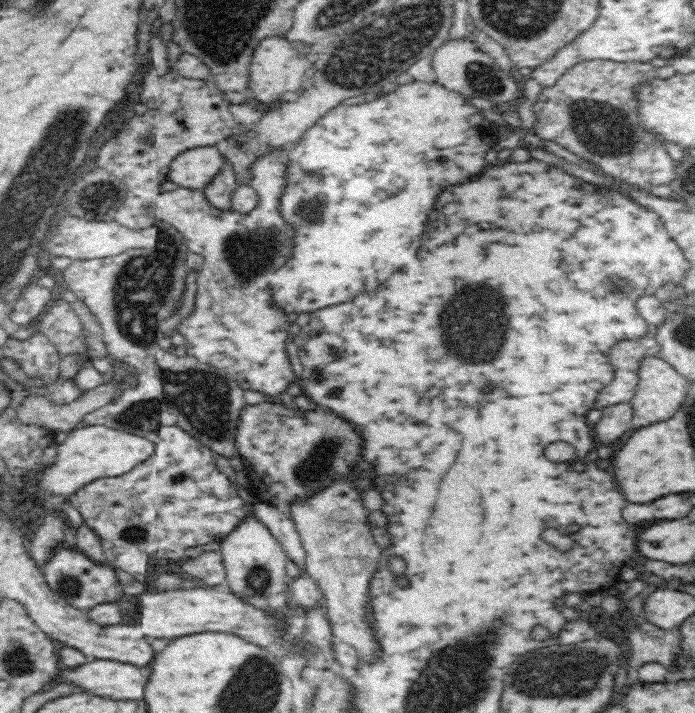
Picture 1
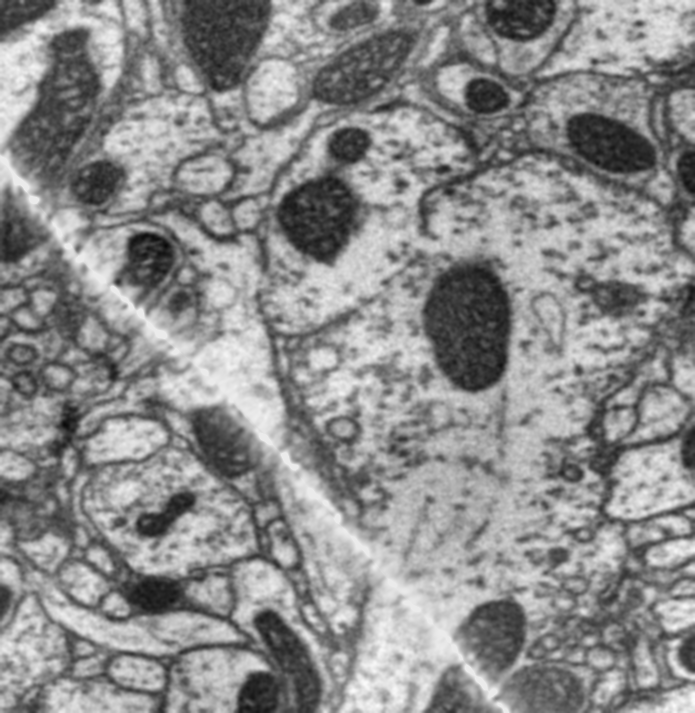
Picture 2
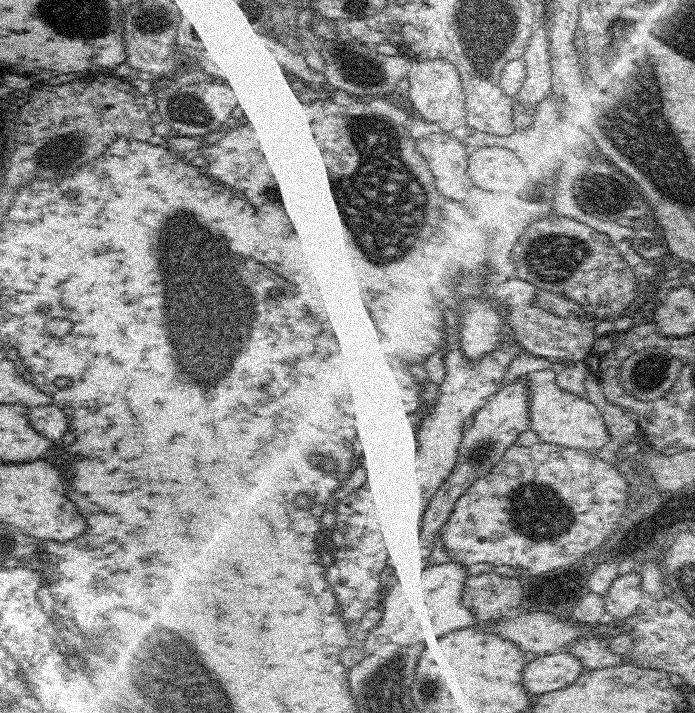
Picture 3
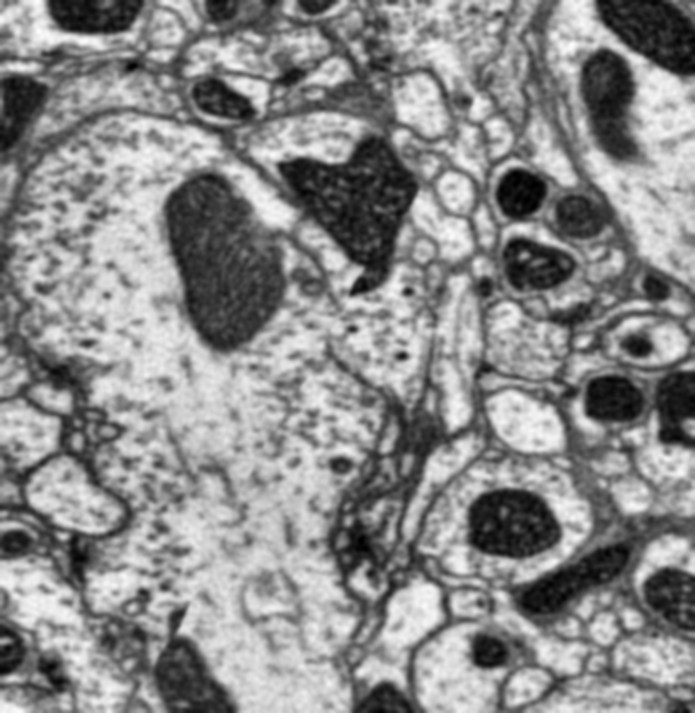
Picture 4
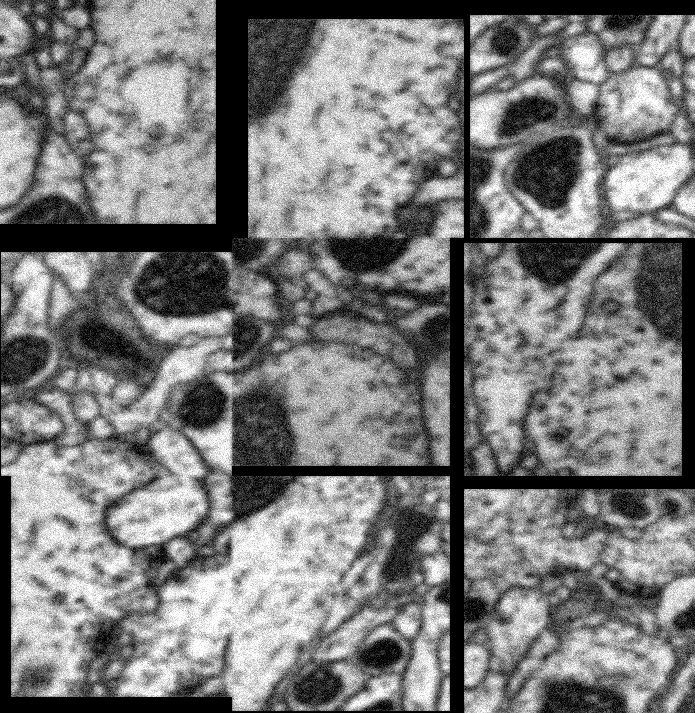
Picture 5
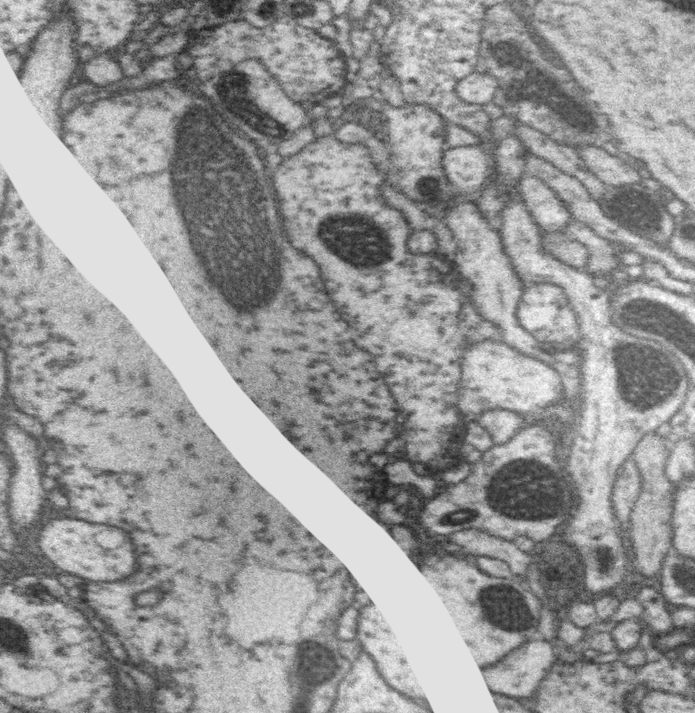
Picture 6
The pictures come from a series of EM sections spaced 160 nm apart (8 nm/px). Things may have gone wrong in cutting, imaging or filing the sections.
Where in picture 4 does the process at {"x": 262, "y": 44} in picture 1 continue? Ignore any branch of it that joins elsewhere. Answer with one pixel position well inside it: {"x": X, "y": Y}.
{"x": 417, "y": 100}

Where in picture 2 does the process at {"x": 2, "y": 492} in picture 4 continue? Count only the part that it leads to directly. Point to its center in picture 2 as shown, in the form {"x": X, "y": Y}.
{"x": 661, "y": 411}

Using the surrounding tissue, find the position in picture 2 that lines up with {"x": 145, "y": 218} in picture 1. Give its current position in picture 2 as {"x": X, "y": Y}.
{"x": 139, "y": 196}

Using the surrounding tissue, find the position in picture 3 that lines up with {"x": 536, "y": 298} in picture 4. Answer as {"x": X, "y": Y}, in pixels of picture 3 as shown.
{"x": 561, "y": 282}

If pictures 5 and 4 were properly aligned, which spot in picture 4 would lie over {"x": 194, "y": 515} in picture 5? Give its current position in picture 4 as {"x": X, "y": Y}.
{"x": 55, "y": 516}

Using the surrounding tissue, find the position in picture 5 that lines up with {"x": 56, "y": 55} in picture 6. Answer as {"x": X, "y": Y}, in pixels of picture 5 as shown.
{"x": 411, "y": 294}

